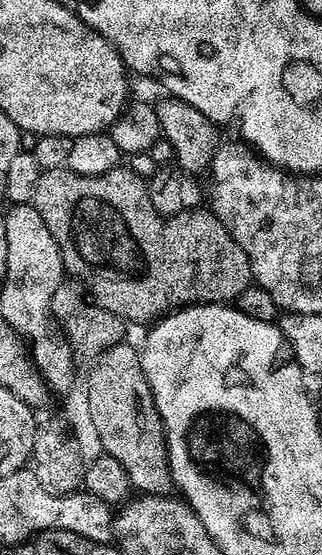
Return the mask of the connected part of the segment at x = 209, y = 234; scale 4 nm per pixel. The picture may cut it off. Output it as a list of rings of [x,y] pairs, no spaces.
[[[127,166],[97,176],[74,174],[67,167],[43,170],[31,204],[42,214],[42,222],[46,222],[50,234],[54,234],[54,242],[58,242],[65,273],[69,277],[77,276],[72,278],[83,285],[95,303],[125,322],[133,320],[147,325],[190,304],[236,302],[253,283],[246,250],[234,242],[226,226],[222,226],[211,210],[189,207],[173,216],[160,216],[151,205],[145,177],[131,172]]]

